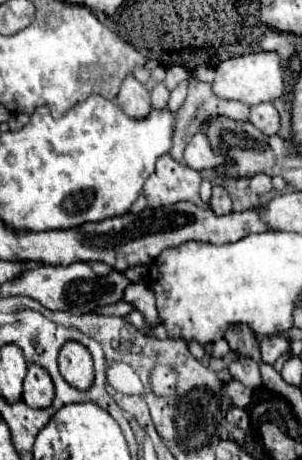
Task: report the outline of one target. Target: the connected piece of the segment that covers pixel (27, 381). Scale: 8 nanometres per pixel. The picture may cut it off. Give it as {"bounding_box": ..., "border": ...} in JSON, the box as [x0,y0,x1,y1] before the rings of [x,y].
{"bounding_box":[22,363,54,407],"border":[[[36,363],[28,365],[28,373],[24,377],[24,391],[22,399],[30,407],[48,407],[50,399],[54,399],[54,383],[50,373]]]}

